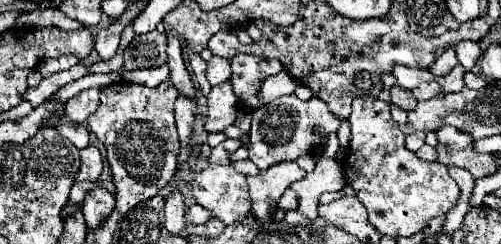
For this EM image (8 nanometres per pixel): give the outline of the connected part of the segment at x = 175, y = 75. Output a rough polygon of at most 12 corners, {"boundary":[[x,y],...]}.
{"boundary":[[168,32],[170,78],[180,94],[194,98],[194,84],[182,60],[180,40]]}

